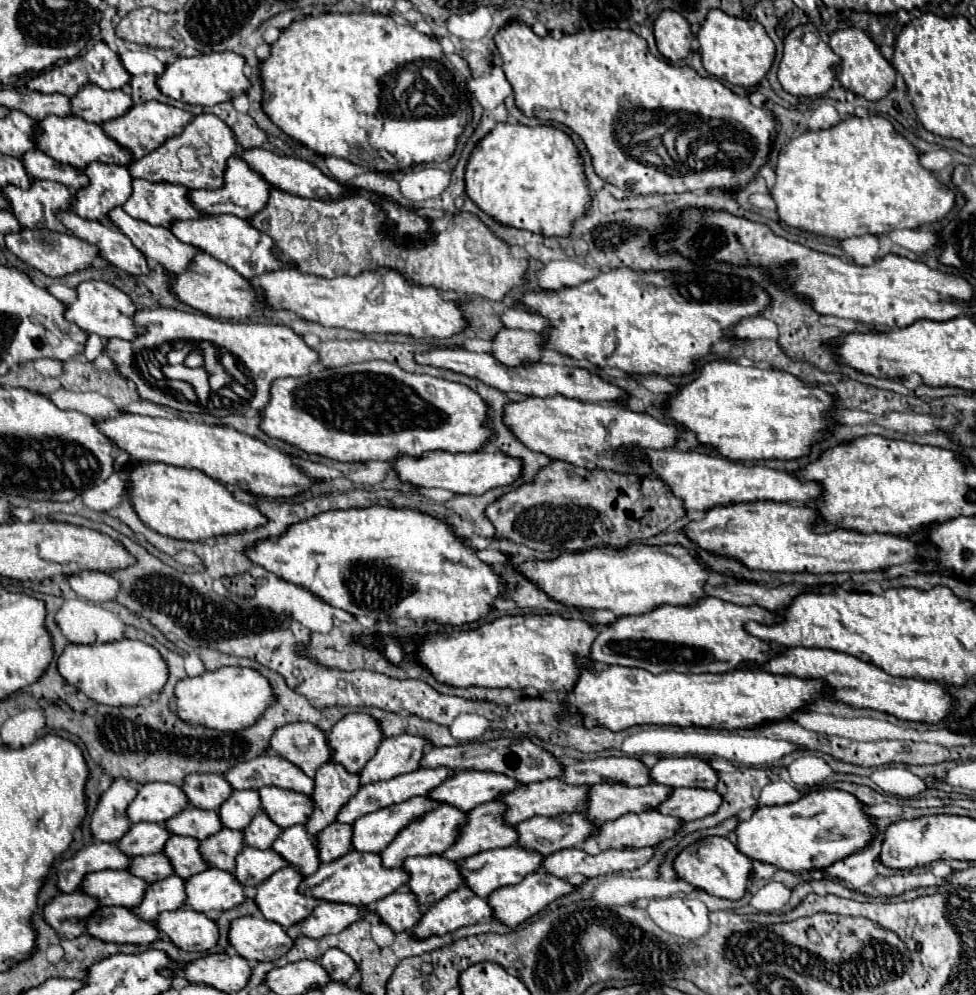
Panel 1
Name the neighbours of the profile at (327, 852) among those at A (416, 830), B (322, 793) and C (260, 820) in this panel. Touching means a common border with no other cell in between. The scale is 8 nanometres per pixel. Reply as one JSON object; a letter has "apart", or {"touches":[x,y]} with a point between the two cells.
{"A":"apart","B":{"touches":[325,827]},"C":"apart"}

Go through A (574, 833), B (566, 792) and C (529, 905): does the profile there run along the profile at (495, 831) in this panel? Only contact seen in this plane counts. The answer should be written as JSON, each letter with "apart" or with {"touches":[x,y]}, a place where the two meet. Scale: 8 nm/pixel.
{"A":{"touches":[517,834]},"B":{"touches":[503,813]},"C":"apart"}

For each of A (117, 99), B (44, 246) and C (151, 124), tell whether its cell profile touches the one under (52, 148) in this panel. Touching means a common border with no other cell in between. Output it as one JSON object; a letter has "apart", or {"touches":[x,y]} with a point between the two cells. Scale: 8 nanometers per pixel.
{"A":{"touches":[85,119]},"B":"apart","C":{"touches":[116,142]}}

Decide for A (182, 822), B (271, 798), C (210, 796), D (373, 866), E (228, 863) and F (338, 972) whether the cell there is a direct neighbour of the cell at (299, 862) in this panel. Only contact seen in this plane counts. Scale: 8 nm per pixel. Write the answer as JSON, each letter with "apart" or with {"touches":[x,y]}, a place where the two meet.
{"A":"apart","B":{"touches":[293,825]},"C":"apart","D":{"touches":[314,872]},"E":"apart","F":"apart"}

